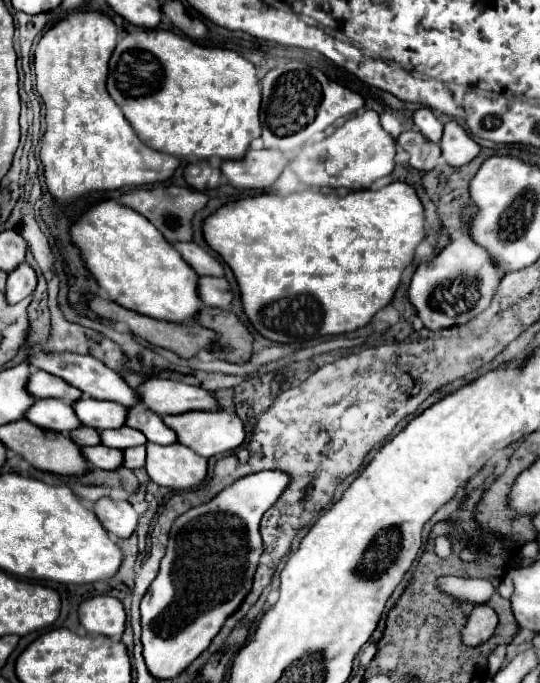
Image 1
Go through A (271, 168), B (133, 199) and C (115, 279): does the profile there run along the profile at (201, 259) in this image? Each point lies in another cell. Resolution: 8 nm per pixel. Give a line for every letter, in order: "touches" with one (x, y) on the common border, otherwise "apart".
A: apart
B: touches (182, 241)
C: touches (185, 260)

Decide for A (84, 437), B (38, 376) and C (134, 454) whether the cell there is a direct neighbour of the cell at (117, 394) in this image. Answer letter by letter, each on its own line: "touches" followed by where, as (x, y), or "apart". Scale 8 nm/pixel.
A: apart
B: touches (61, 378)
C: apart

